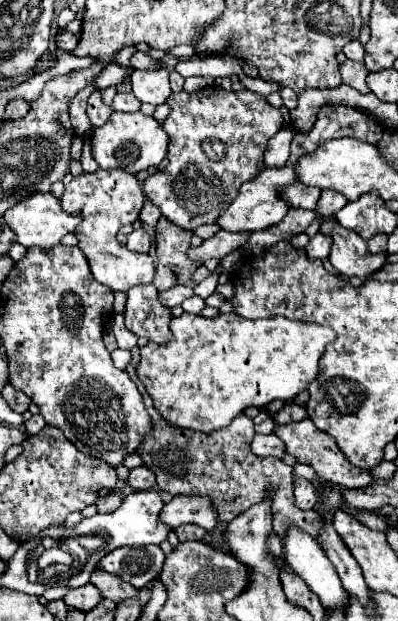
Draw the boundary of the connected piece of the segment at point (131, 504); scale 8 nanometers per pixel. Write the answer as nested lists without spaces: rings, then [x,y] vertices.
[[[149,490],[149,492],[133,492],[129,494],[121,508],[117,508],[115,512],[109,512],[109,514],[95,514],[91,518],[83,518],[79,524],[75,524],[73,528],[65,528],[65,526],[49,526],[45,530],[41,530],[39,538],[41,536],[83,536],[83,534],[93,534],[93,536],[101,536],[105,540],[105,546],[97,552],[93,552],[89,556],[89,560],[85,562],[85,566],[81,568],[81,572],[77,576],[71,576],[65,584],[69,588],[79,588],[79,586],[85,586],[89,582],[89,576],[93,574],[97,562],[101,556],[105,556],[107,552],[119,548],[119,546],[147,546],[147,544],[161,544],[163,540],[167,540],[167,534],[171,532],[169,526],[165,526],[161,520],[159,520],[159,512],[163,508],[163,502],[159,498],[157,492]]]

